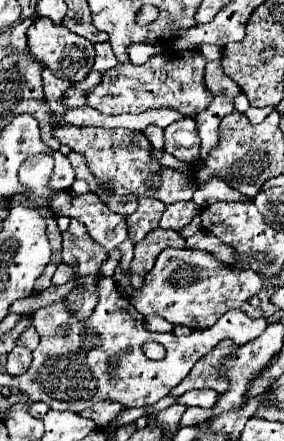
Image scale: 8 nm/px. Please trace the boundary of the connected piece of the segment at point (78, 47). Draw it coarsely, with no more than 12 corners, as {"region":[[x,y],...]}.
{"region":[[38,18],[28,48],[58,78],[82,82],[94,44]]}

